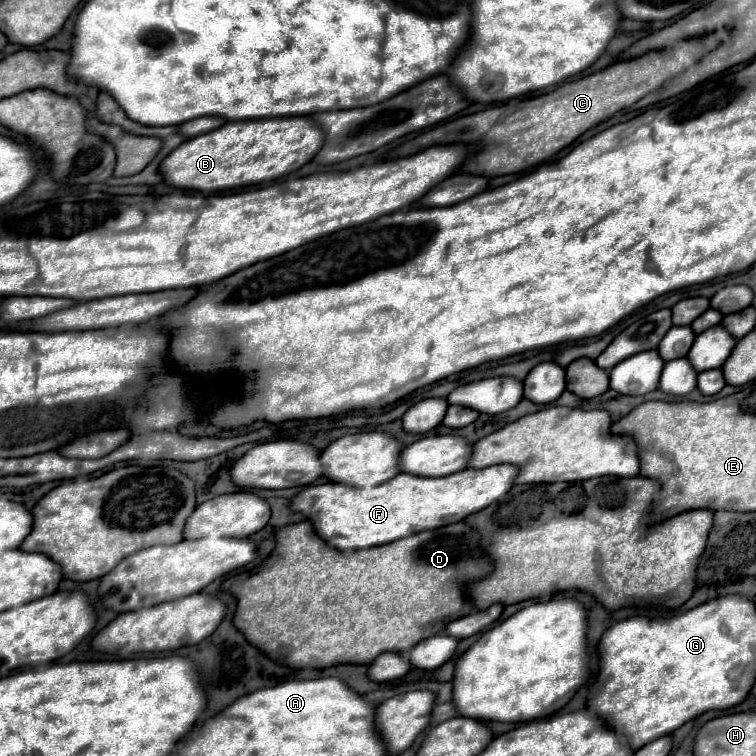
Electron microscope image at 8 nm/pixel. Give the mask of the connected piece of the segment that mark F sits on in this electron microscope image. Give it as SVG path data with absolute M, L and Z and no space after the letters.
M493 465L485 469L465 469L457 475L445 475L445 479L417 479L417 475L397 475L377 487L349 487L343 483L321 483L305 487L293 501L293 511L303 513L313 521L315 531L335 549L367 549L387 545L397 539L409 537L417 531L445 527L449 523L463 521L471 513L477 513L501 495L505 495L519 471L513 465Z

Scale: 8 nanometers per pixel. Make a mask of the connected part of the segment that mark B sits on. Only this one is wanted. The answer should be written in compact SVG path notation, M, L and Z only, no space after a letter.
M311 117L229 121L211 133L181 143L163 159L161 173L173 187L215 193L275 181L309 163L319 149L321 127Z

